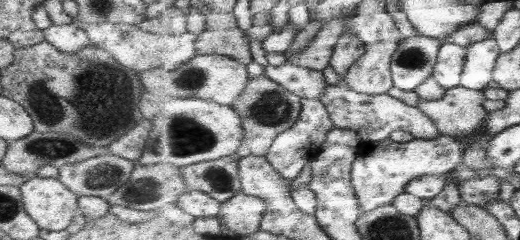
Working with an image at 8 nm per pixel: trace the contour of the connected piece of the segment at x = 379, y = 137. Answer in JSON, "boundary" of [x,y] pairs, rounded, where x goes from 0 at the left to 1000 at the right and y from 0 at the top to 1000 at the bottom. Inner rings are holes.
{"boundary":[[[663,338],[656,350],[635,350],[617,408],[635,463],[635,483],[650,533],[677,538],[688,550],[700,596],[750,588],[758,554],[781,546],[800,579],[850,571],[840,508],[827,492],[806,442],[790,438],[762,408],[748,383],[738,392],[704,392],[681,375]]]}

